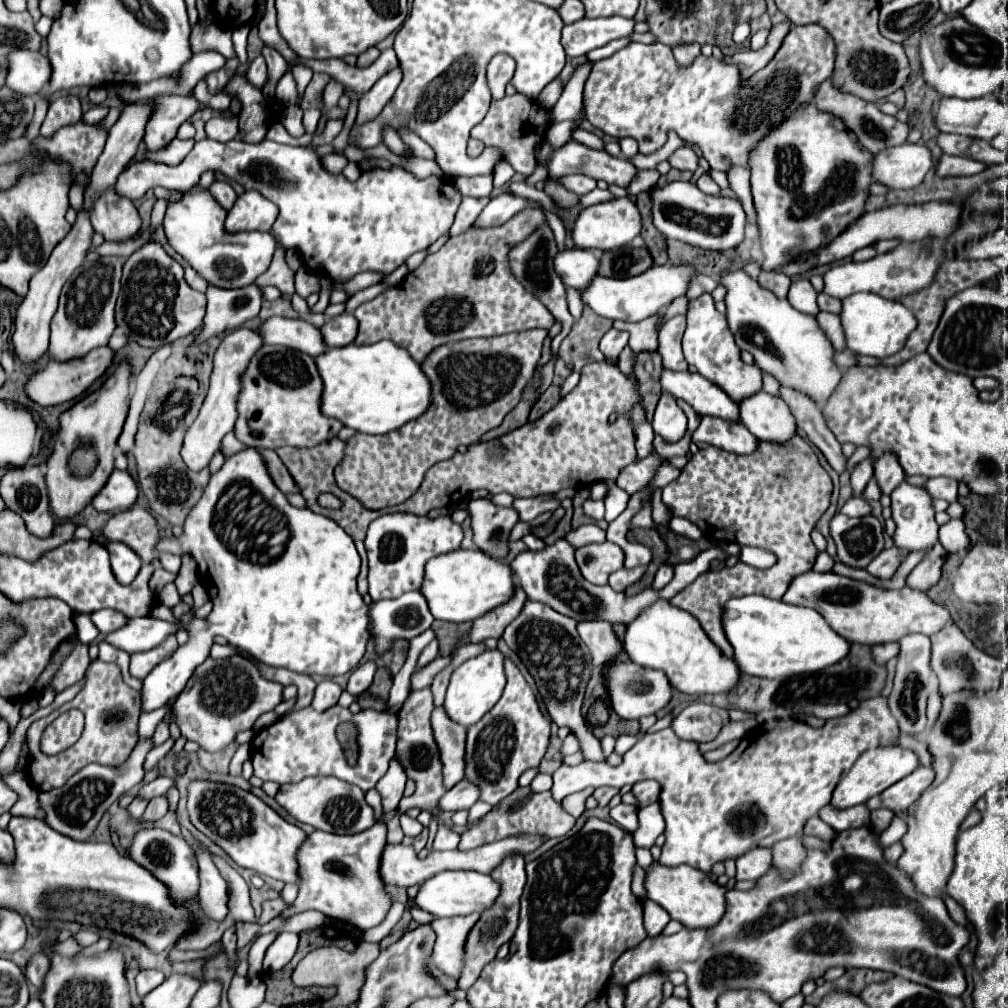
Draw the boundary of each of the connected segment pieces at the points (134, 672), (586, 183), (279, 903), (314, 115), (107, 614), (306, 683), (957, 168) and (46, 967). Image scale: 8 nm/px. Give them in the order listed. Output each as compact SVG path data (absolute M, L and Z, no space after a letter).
M170 637L170 641L164 641L164 645L158 645L156 649L150 649L148 653L132 653L130 655L130 675L136 679L144 679L160 661L172 657L176 649L178 649L176 637Z
M576 175L576 177L562 177L558 179L562 185L566 185L566 189L570 191L576 191L580 195L586 195L590 193L592 189L596 189L596 179L590 179L590 177L584 177L584 175Z
M278 897L278 899L268 899L268 901L262 903L262 915L260 915L258 921L260 921L260 923L268 923L270 919L282 915L288 907L290 907L290 903L286 903L282 897Z
M306 109L304 111L304 127L306 127L306 133L312 135L316 131L318 119L320 119L320 111L318 109Z
M100 609L92 613L94 625L100 629L100 633L112 633L128 623L128 617L116 609Z
M288 671L288 677L286 677L286 683L294 683L298 685L298 703L294 705L294 709L300 709L304 705L310 705L312 703L312 697L314 697L314 679L310 675L300 675L300 673L292 673Z
M942 155L936 167L938 177L956 177L956 175L976 175L984 169L986 165L974 159L966 157L954 157L954 155Z
M36 953L32 959L30 959L30 963L28 963L28 981L34 985L34 987L38 987L38 989L42 989L44 987L44 977L46 977L46 973L50 971L50 961L48 961L48 957L44 955L44 953Z

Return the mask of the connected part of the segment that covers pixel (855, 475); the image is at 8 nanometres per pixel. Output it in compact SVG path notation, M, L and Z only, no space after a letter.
M862 461L860 465L854 467L854 471L850 473L850 485L852 485L852 495L858 497L860 493L864 493L868 481L872 479L872 461Z

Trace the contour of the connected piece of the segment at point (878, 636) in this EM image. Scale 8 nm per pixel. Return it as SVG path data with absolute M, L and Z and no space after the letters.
M808 571L800 575L796 581L792 581L782 601L790 605L816 609L840 637L844 637L850 643L860 643L860 645L870 645L870 647L898 641L900 637L908 633L932 635L940 631L944 623L950 619L948 611L936 605L926 595L926 591L912 589L910 585L904 585L902 589L884 591L866 581L856 581L850 577L836 575L836 573Z

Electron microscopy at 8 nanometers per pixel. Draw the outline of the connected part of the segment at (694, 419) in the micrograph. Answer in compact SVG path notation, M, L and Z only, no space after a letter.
M677 399L678 406L684 411L688 419L688 429L686 434L691 435L700 425L701 416L699 416L694 409L685 401Z

